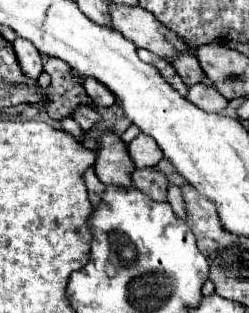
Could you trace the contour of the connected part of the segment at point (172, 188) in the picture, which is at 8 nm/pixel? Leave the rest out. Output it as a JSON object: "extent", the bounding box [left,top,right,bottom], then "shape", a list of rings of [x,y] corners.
{"extent":[167,183,187,219],"shape":[[[169,183],[168,185],[167,200],[171,204],[175,214],[182,219],[186,219],[187,214],[185,211],[184,200],[182,198],[181,191],[179,187],[173,183]]]}

